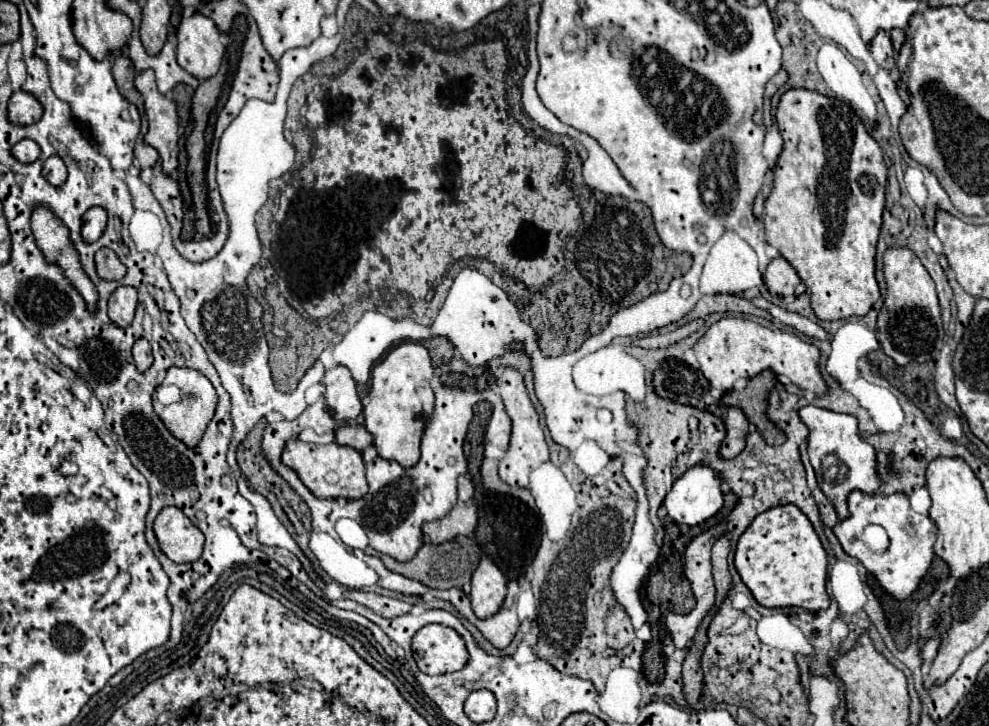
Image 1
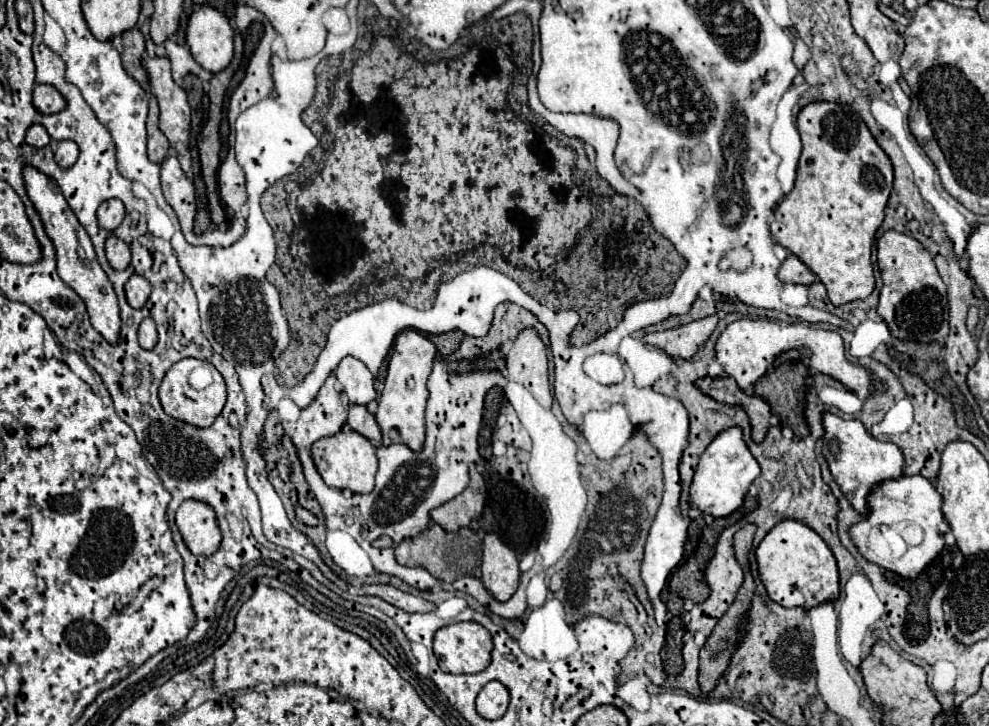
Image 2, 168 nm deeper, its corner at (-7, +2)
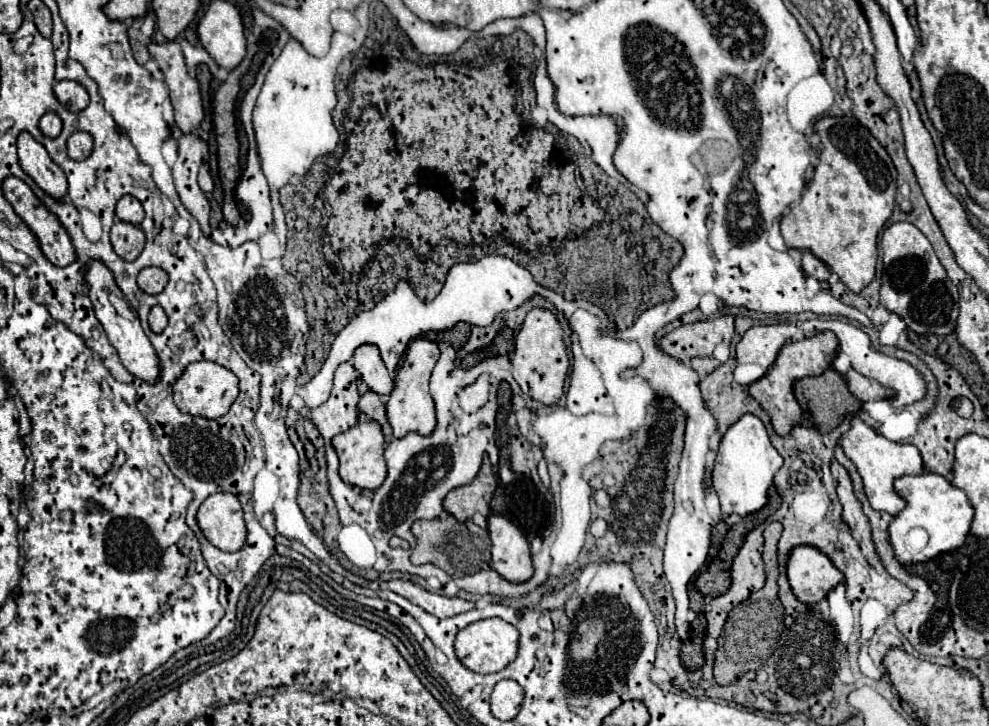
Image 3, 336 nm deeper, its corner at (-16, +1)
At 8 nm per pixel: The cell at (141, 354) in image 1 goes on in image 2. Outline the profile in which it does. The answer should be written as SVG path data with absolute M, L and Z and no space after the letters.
M145 317L139 325L139 343L143 345L143 349L153 349L157 343L157 329L151 317Z

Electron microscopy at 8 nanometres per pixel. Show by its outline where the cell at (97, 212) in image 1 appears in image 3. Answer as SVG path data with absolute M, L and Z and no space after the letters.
M124 196L116 204L116 216L122 222L138 226L142 222L142 218L144 218L144 210L142 210L142 204L134 196Z

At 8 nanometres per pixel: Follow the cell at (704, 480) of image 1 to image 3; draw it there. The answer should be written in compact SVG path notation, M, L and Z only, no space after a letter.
M754 414L742 416L722 436L714 460L712 488L720 498L722 514L746 516L760 510L768 502L768 486L772 484L772 478L780 468L782 468L782 456L770 444L764 424Z

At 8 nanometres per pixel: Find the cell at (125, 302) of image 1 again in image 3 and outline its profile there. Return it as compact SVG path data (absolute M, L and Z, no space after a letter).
M144 268L138 274L138 286L146 294L156 296L164 290L166 284L168 284L168 274L162 268Z

